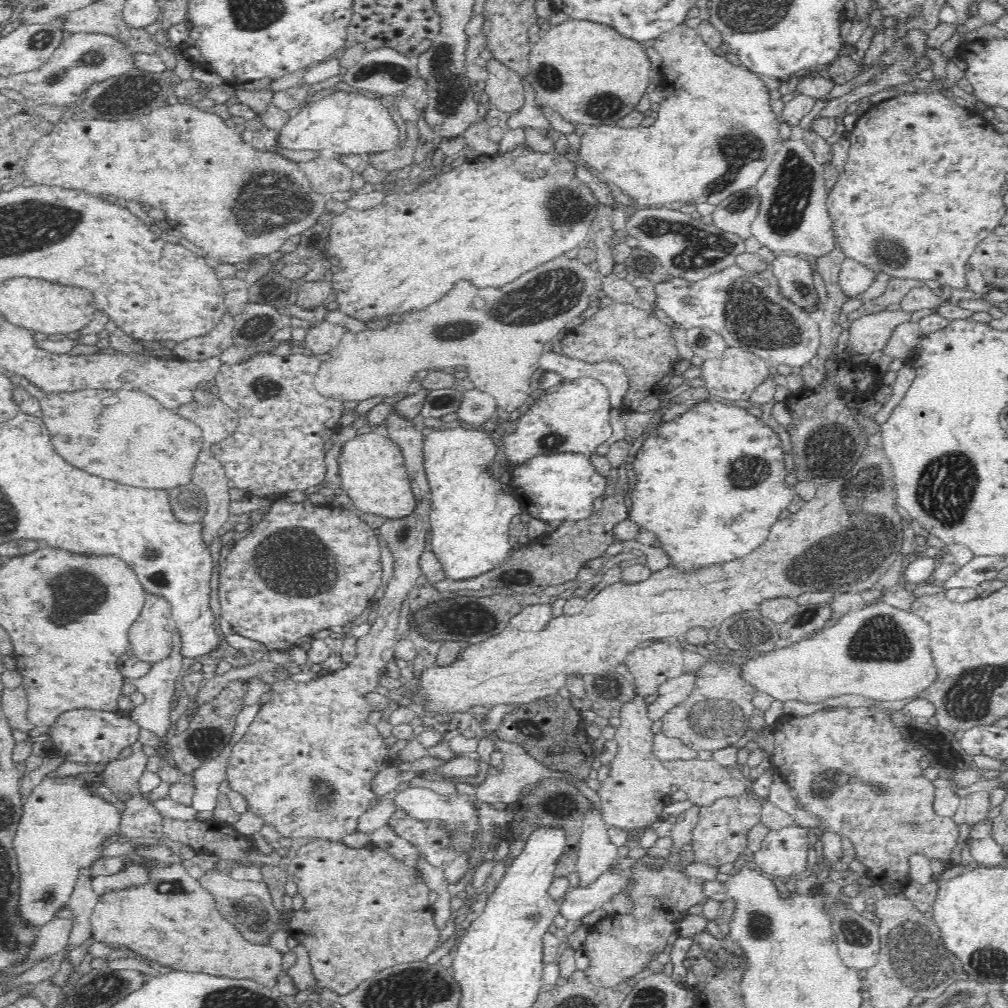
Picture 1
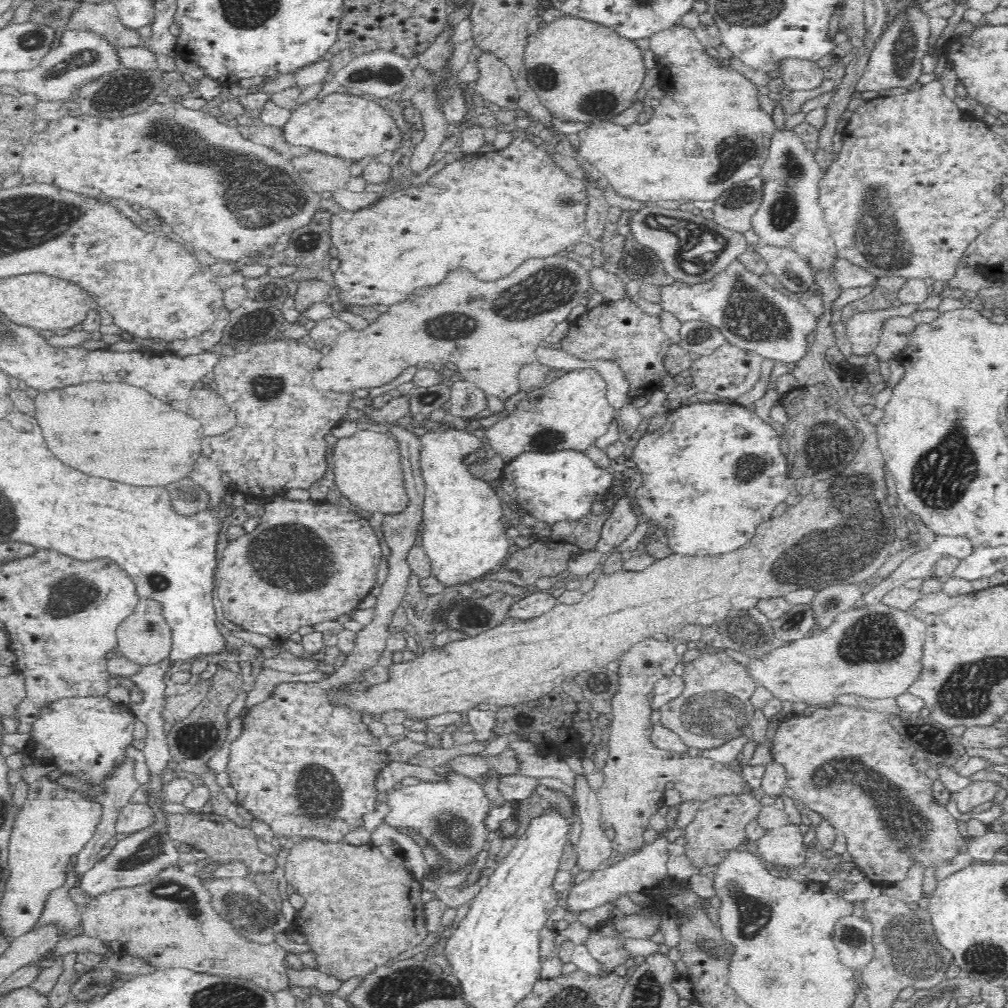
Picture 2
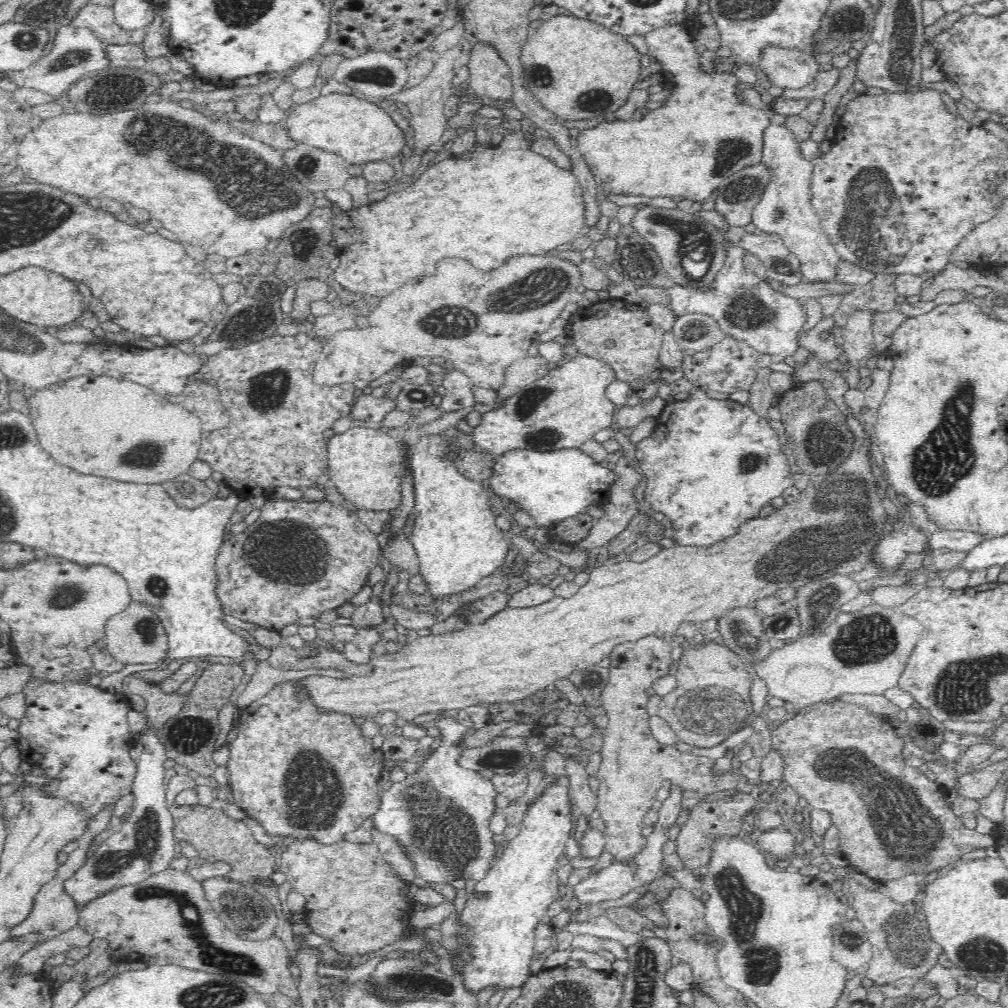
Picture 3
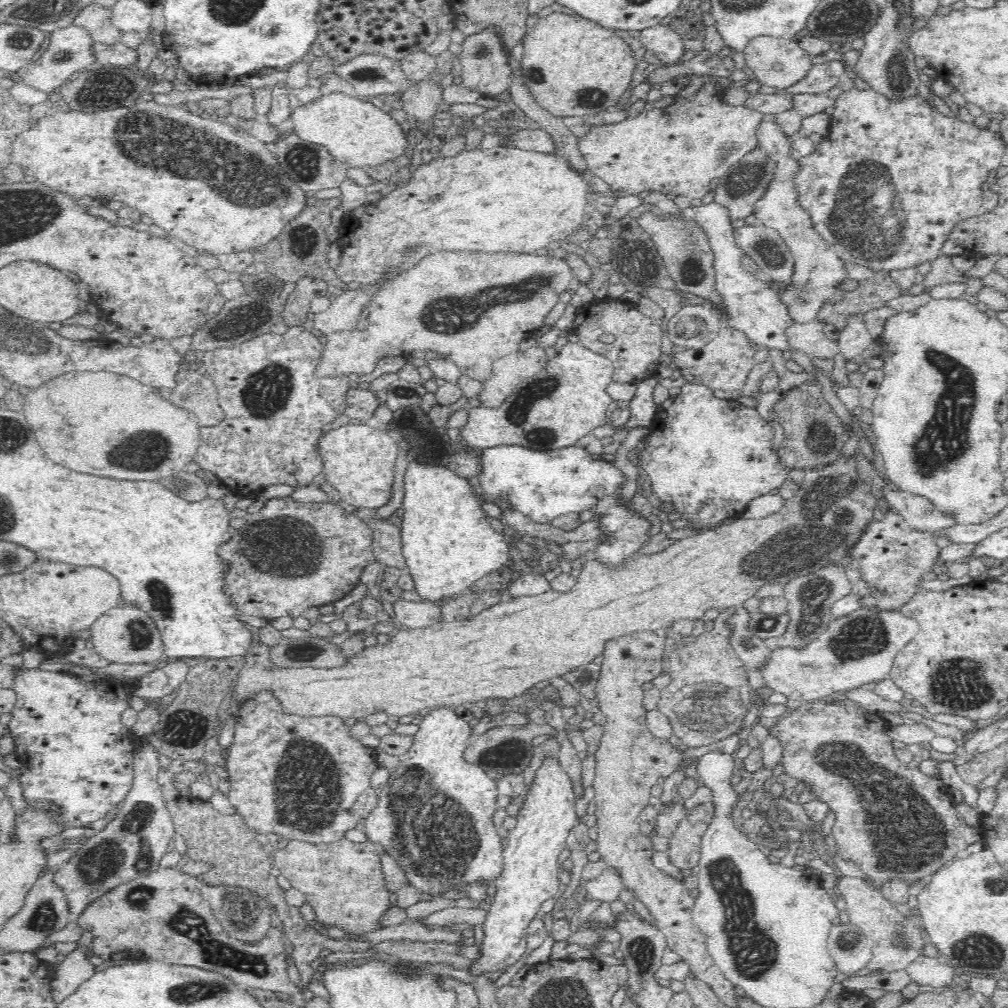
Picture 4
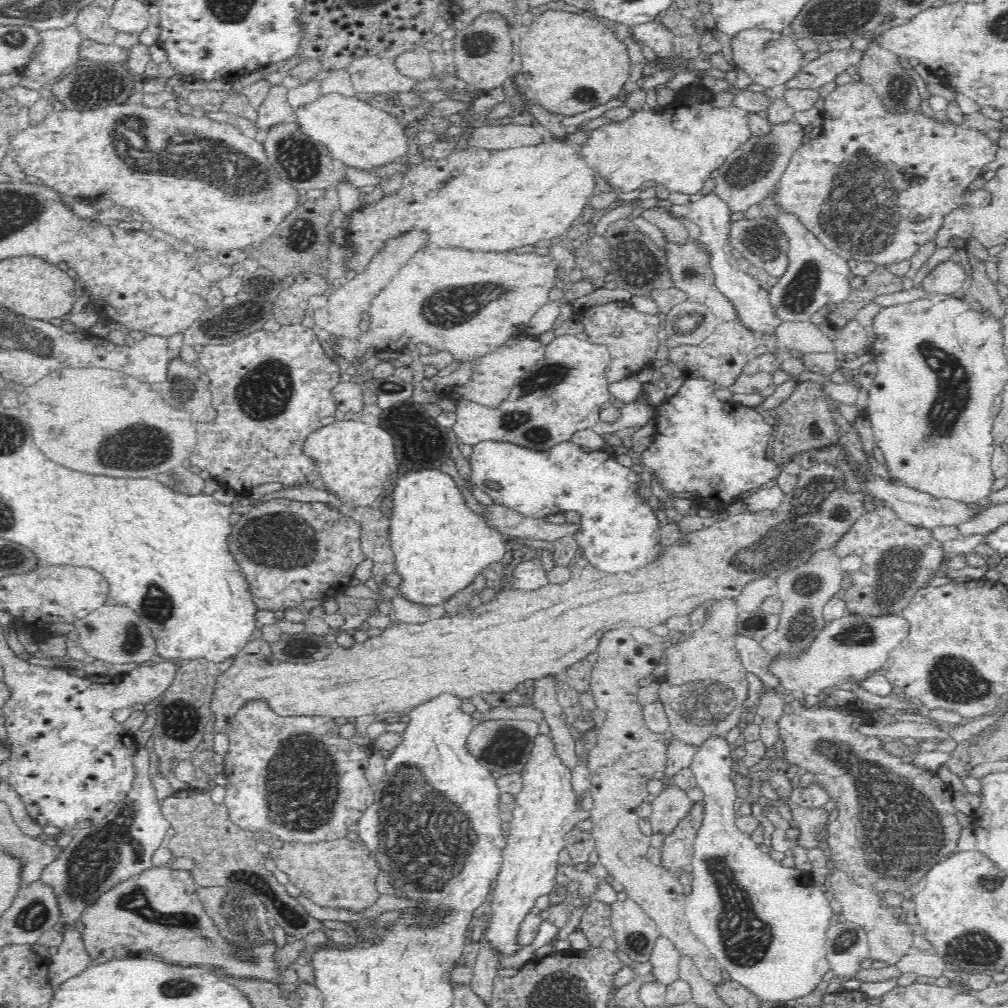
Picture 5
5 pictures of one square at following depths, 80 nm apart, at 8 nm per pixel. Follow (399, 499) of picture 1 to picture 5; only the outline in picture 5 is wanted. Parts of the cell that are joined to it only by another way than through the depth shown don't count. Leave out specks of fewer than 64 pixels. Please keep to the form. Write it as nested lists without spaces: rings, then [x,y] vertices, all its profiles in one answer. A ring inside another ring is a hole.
[[[360,417],[335,420],[332,424],[312,429],[304,439],[302,452],[313,460],[315,470],[329,492],[333,492],[346,503],[350,502],[350,504],[358,504],[358,506],[362,506],[362,504],[376,506],[378,504],[378,498],[384,492],[384,486],[388,484],[390,469],[396,462],[394,439],[390,433],[385,431],[382,426],[371,426]]]

